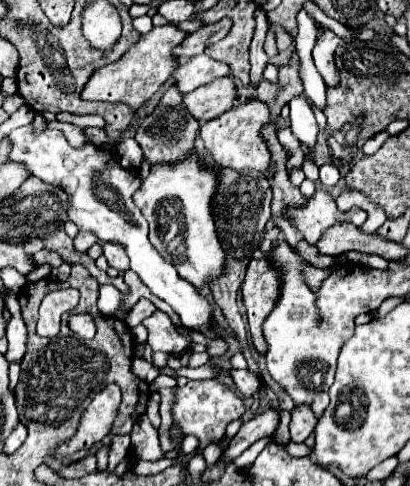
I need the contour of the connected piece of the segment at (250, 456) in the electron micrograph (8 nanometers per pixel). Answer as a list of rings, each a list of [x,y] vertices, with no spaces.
[[[272,436],[262,438],[252,444],[238,458],[234,460],[234,465],[237,469],[242,466],[252,465],[258,454],[265,448],[267,444],[272,442]]]

